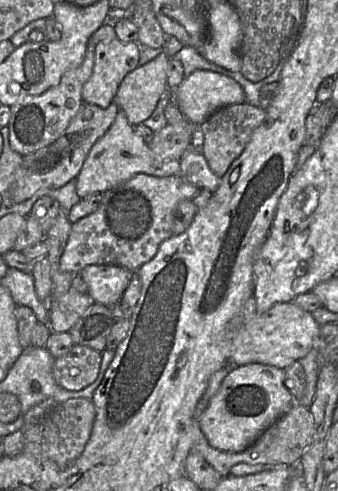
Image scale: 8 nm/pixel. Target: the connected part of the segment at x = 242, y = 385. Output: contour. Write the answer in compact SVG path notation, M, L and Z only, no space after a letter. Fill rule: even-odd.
M253 363L228 368L220 389L198 419L209 444L215 449L239 453L250 447L261 434L294 406L285 386L285 370Z

